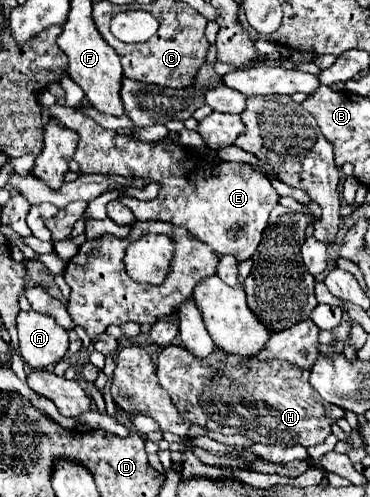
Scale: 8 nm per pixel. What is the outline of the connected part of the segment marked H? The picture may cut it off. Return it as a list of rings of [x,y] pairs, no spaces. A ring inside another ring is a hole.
[[[167,346],[159,354],[157,362],[157,376],[161,380],[161,386],[169,390],[173,404],[177,406],[179,414],[199,424],[207,430],[221,432],[221,434],[241,434],[245,438],[251,438],[253,442],[261,444],[279,444],[279,446],[293,446],[301,444],[305,448],[323,444],[325,438],[331,434],[331,424],[337,418],[343,418],[343,410],[339,410],[335,404],[325,402],[307,382],[309,372],[305,368],[299,368],[287,360],[259,360],[259,358],[243,358],[235,354],[227,354],[221,348],[217,348],[211,356],[205,356],[199,360],[197,356],[191,356],[187,348],[183,346]]]

